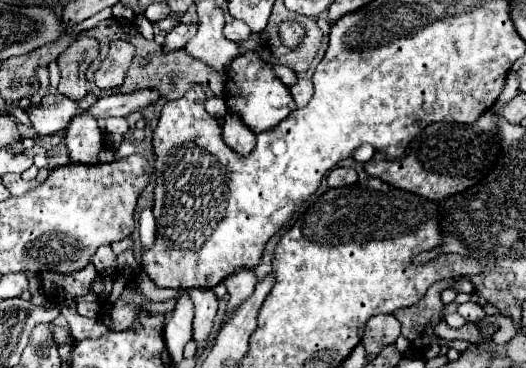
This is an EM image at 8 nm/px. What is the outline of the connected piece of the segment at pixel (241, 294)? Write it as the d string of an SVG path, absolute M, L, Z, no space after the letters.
M242 269L242 271L236 271L234 275L230 275L230 279L224 281L226 287L228 287L228 293L230 293L230 301L228 301L228 307L226 307L226 315L222 317L218 329L230 321L232 317L232 311L238 309L238 305L242 305L252 293L254 293L254 287L258 283L256 279L256 273L254 269Z

